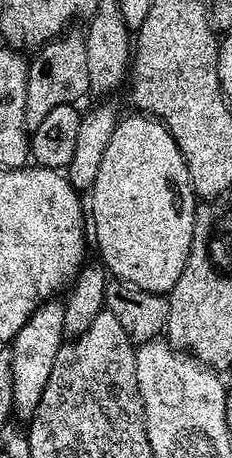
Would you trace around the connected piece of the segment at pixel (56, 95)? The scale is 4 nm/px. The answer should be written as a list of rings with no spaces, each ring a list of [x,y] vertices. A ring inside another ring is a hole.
[[[66,32],[48,41],[36,54],[37,61],[35,59],[29,61],[25,125],[30,131],[39,127],[39,123],[43,123],[43,119],[54,107],[80,102],[80,97],[85,92],[90,92],[85,38],[80,32],[73,32]]]

